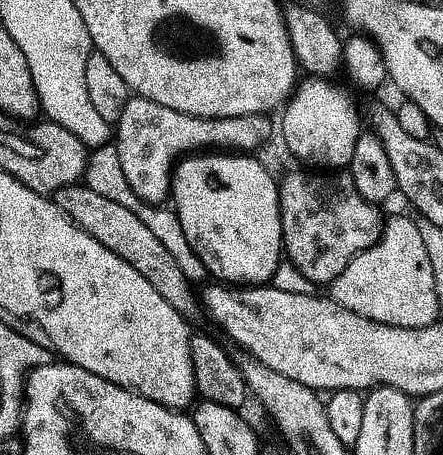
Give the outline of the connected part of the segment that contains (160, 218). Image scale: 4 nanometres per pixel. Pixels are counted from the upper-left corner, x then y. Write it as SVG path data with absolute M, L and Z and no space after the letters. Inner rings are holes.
M116 145L100 146L90 153L87 170L84 174L84 183L91 191L96 192L97 195L103 196L123 208L127 208L134 214L138 214L142 223L149 228L149 232L156 236L157 240L160 240L161 244L164 244L165 248L168 249L169 254L177 260L178 266L190 283L198 284L203 278L206 279L206 266L203 265L203 262L193 252L192 246L188 242L188 237L185 236L184 229L181 227L180 218L177 217L174 209L141 202L125 177L124 169L121 166L120 152Z

